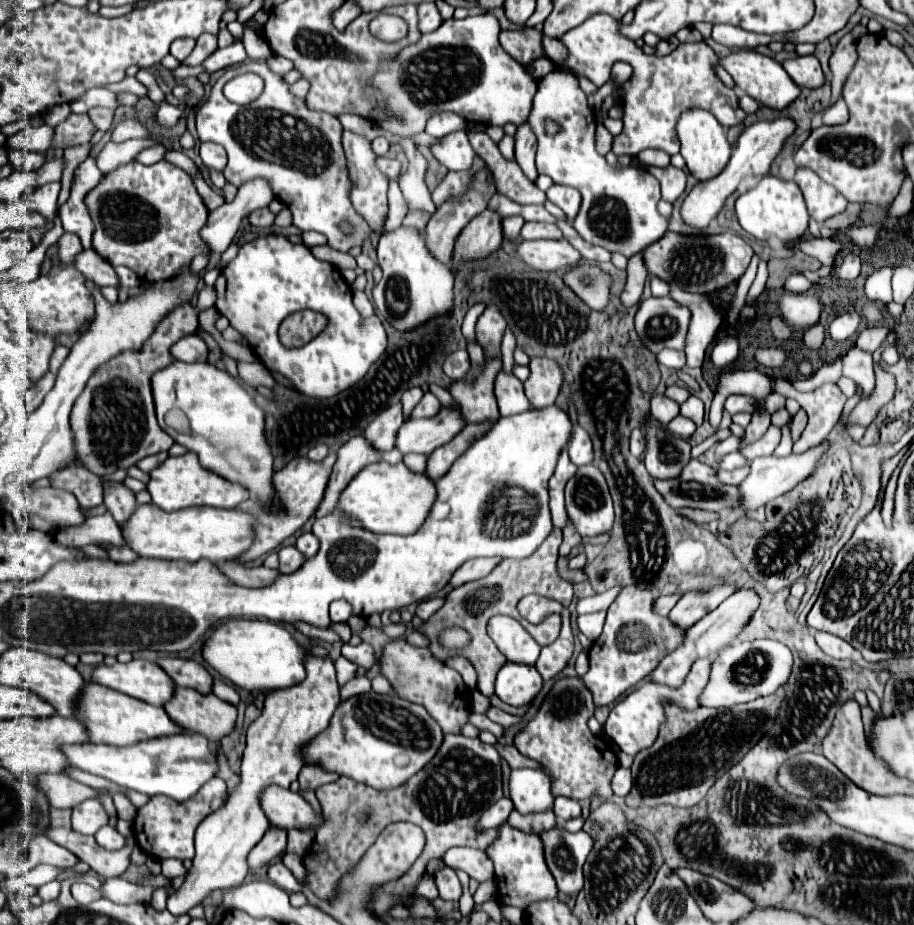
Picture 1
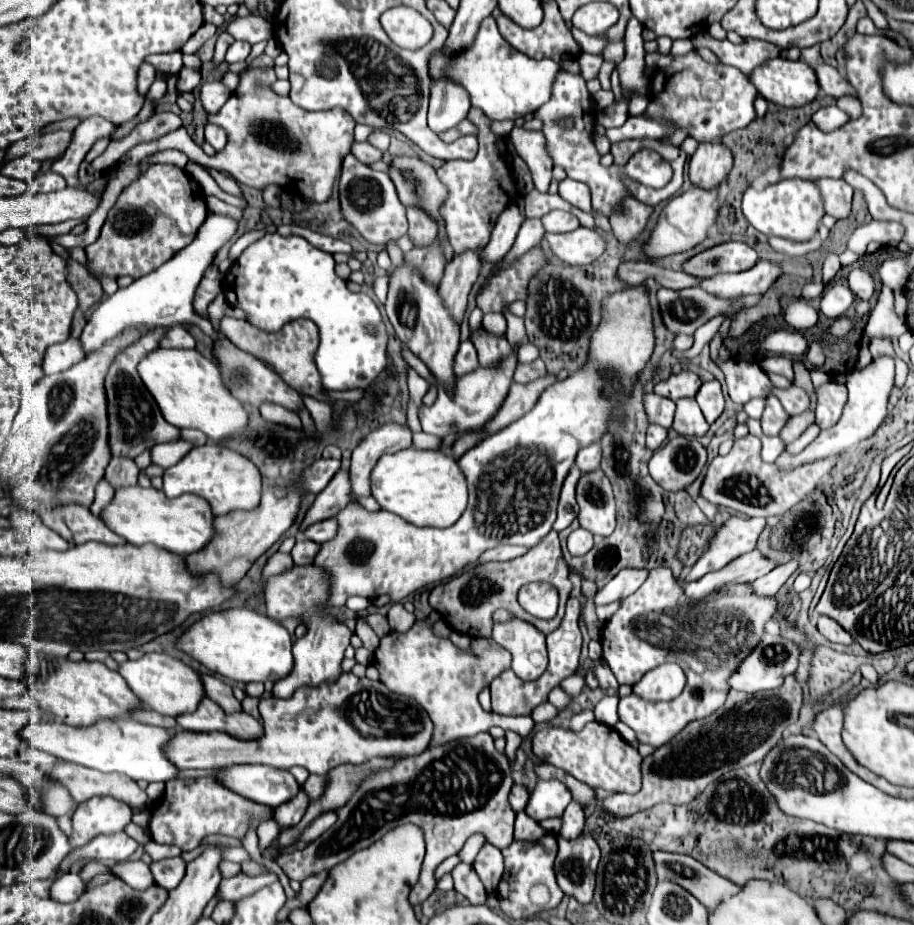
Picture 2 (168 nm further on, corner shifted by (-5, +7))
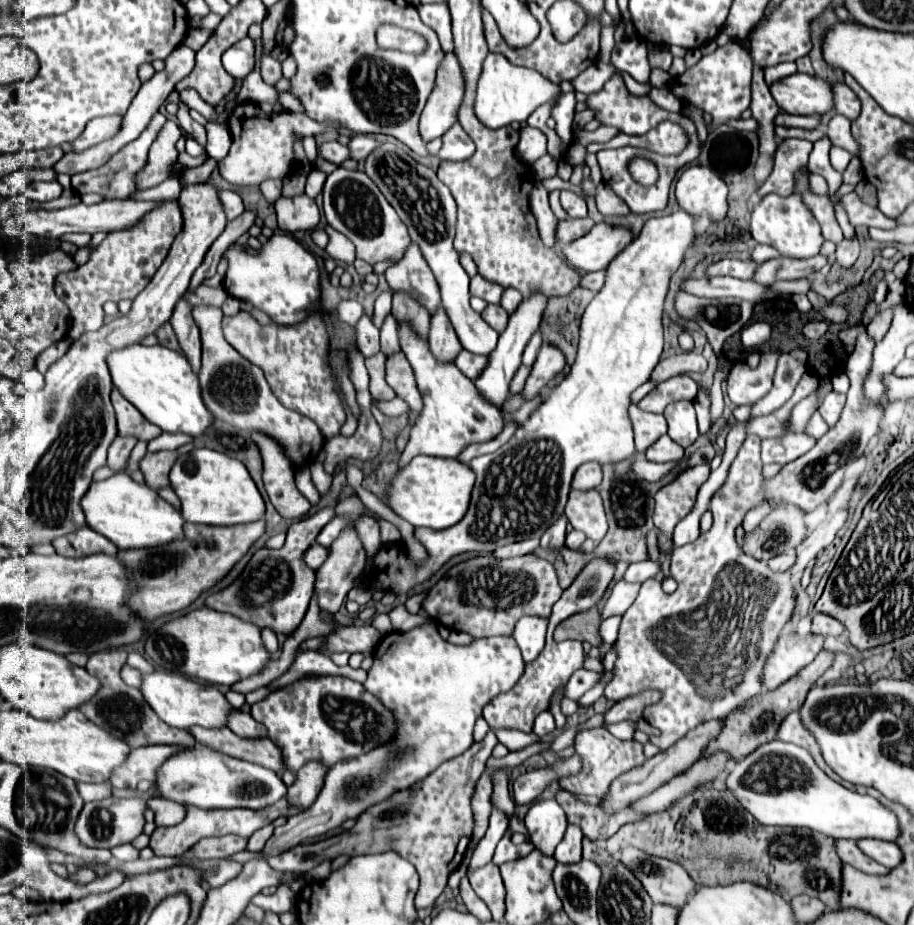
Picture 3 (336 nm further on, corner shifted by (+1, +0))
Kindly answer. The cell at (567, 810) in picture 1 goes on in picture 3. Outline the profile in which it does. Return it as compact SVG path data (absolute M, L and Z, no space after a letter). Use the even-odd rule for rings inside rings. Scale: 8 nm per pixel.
M568 826L564 840L556 848L556 862L558 864L576 864L582 860L582 830L578 826Z

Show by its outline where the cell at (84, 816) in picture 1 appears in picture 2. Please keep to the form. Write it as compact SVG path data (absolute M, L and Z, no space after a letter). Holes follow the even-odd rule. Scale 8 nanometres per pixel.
M92 797L88 801L82 801L72 815L72 849L86 845L100 833L122 831L130 823L130 817L130 807L114 797Z

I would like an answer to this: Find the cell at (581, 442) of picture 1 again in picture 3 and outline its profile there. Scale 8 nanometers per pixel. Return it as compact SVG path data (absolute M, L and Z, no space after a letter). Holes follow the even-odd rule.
M586 462L582 464L572 480L572 488L574 490L590 490L590 488L598 488L598 484L602 482L602 468L596 462Z

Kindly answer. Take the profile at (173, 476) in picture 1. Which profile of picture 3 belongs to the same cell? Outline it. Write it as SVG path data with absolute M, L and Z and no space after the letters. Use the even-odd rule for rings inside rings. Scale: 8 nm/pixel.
M194 448L192 452L178 456L170 470L170 484L182 502L182 516L186 522L234 526L262 520L266 512L264 500L246 472L246 466L240 460L222 456L208 448Z

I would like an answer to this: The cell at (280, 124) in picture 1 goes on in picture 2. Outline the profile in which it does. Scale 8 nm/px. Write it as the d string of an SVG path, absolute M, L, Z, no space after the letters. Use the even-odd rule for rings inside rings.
M248 67L240 73L240 83L222 109L218 113L206 113L208 123L216 123L226 131L228 143L214 157L198 163L208 169L226 171L238 183L254 189L280 185L284 191L314 205L326 203L340 177L342 159L354 143L352 131L356 121L344 109L314 113L300 109L290 97L272 91L270 85L274 81L274 67ZM256 81L264 87L254 89Z

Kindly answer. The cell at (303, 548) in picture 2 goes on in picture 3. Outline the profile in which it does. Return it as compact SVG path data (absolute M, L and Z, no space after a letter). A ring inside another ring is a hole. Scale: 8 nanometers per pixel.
M312 544L306 552L306 564L310 564L310 568L318 570L326 562L326 556L330 556L328 548L324 548L320 544Z

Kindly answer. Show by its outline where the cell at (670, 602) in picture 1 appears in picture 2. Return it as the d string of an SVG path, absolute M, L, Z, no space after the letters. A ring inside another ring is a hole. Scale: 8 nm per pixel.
M730 517L716 533L710 547L702 553L702 557L690 567L686 581L694 581L704 577L710 571L722 569L732 559L740 557L746 551L752 551L760 531L764 529L766 519L738 519Z

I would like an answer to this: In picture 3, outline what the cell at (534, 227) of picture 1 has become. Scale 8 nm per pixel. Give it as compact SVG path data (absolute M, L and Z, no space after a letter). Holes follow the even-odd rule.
M580 218L580 220L564 220L558 224L558 230L556 230L556 236L558 236L558 242L562 244L570 244L572 240L578 240L582 238L586 232L590 232L590 228L594 226L596 222L592 218Z

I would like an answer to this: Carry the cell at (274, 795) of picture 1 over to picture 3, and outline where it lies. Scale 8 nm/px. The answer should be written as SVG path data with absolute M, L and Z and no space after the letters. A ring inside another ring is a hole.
M194 744L170 756L158 770L154 788L160 798L180 802L184 806L198 806L202 810L218 808L268 808L286 796L286 786L274 770L266 770L258 764L244 762L212 750L202 744Z

